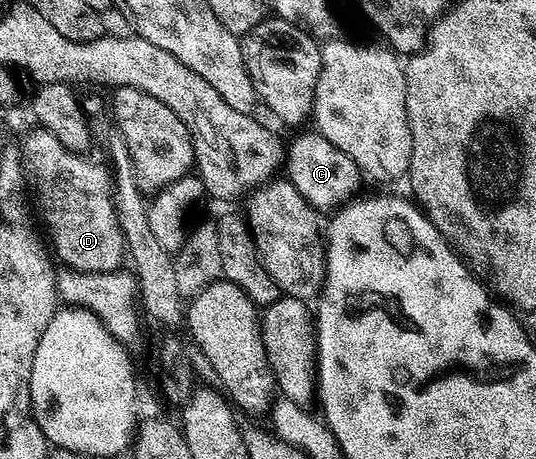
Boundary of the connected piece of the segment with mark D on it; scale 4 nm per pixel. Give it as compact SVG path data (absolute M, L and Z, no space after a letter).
M33 126L19 143L27 188L35 201L40 223L43 228L45 223L49 231L48 239L56 259L61 259L64 267L80 272L115 272L122 267L121 259L124 261L127 255L115 203L114 181L105 164L106 169L89 158L72 152L55 134L40 126Z

